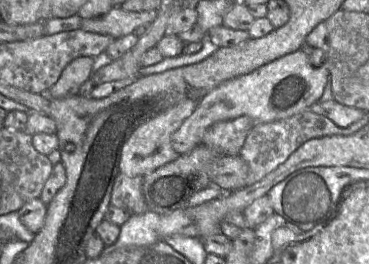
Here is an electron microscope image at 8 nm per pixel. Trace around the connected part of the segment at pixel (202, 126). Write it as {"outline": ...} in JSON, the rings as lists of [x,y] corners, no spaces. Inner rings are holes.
{"outline":[[[298,49],[279,57],[259,68],[227,80],[203,96],[193,113],[173,133],[171,145],[180,155],[187,154],[201,145],[204,132],[219,121],[249,116],[255,124],[269,123],[304,112],[318,102],[324,92],[329,70],[327,55],[324,63],[313,66],[308,55]]]}

